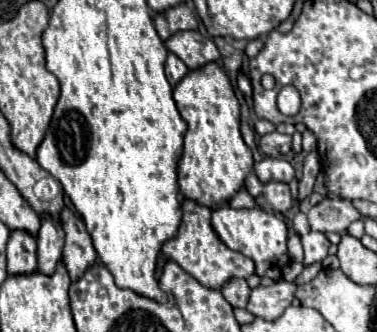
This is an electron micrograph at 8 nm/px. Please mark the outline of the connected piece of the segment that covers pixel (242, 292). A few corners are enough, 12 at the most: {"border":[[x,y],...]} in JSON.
{"border":[[229,278],[221,294],[231,306],[245,308],[251,288],[245,278]]}

